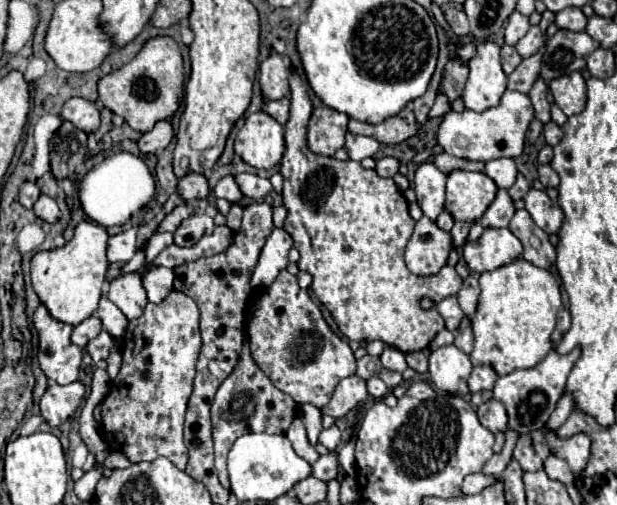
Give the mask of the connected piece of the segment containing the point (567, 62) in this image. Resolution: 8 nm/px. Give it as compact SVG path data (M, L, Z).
M559 29L545 45L541 77L545 81L553 81L573 71L581 71L585 67L587 57L599 47L595 39L591 39L585 31L571 33Z

